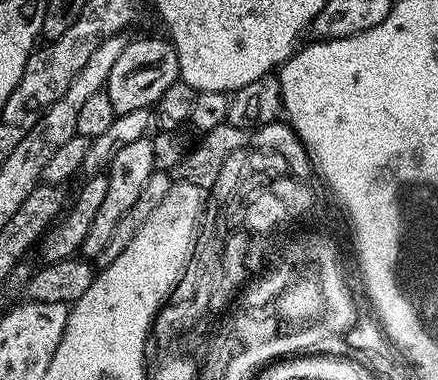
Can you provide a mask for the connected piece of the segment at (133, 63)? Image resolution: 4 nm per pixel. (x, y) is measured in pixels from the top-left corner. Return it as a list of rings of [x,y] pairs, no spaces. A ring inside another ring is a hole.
[[[129,39],[122,54],[118,54],[118,62],[108,75],[106,91],[110,104],[114,106],[117,116],[130,114],[130,110],[142,110],[159,105],[162,94],[170,90],[180,80],[180,67],[176,50],[167,39],[135,40]]]

